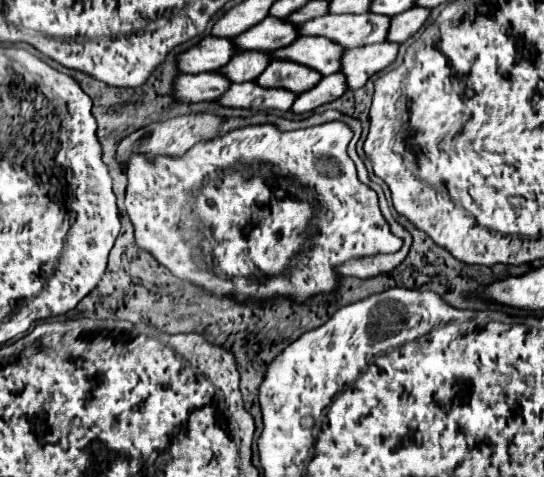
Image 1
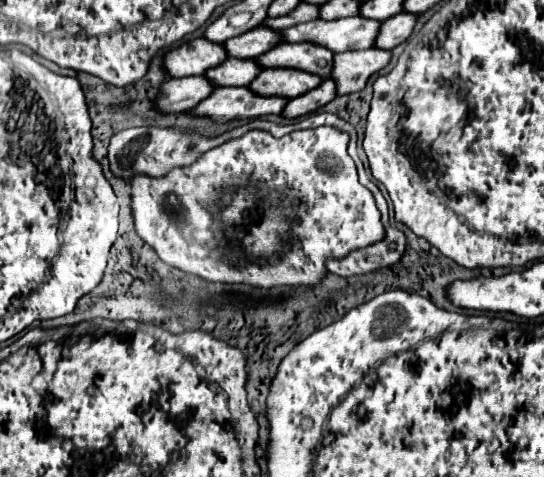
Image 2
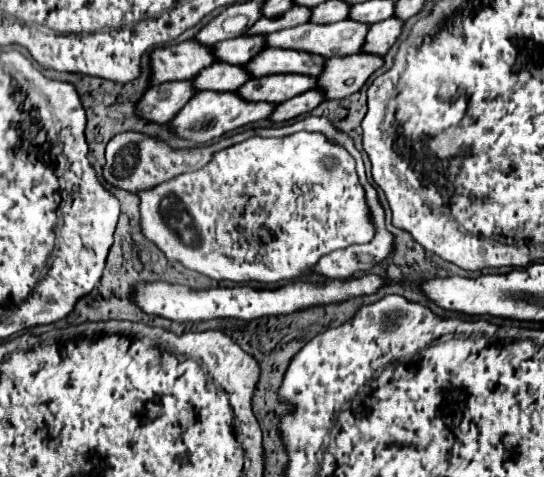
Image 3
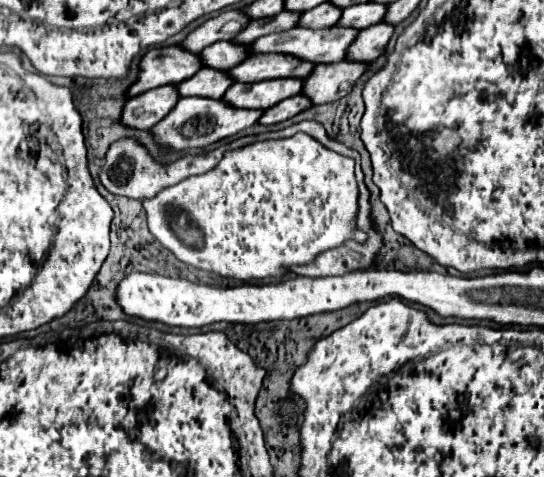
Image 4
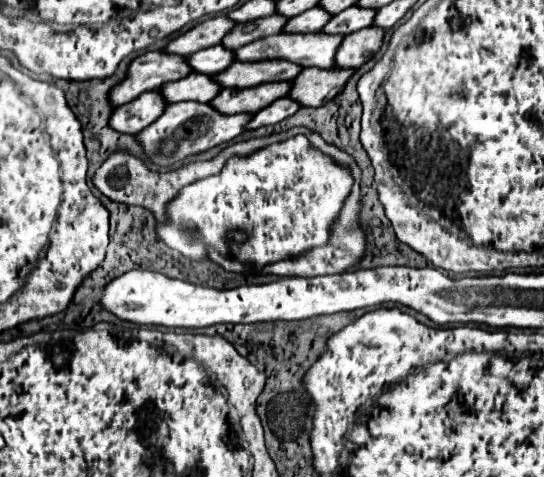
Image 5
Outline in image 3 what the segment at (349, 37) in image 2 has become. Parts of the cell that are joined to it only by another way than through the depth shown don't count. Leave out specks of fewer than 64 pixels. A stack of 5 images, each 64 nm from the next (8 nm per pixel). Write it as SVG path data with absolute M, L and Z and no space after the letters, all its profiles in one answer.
M340 20L340 22L332 22L332 24L314 24L314 22L306 22L288 30L278 30L274 34L266 36L266 44L268 46L276 46L276 48L296 48L296 50L306 50L306 52L314 52L326 58L332 56L348 56L348 54L356 54L362 50L364 46L364 36L368 34L368 24L358 24L356 20Z

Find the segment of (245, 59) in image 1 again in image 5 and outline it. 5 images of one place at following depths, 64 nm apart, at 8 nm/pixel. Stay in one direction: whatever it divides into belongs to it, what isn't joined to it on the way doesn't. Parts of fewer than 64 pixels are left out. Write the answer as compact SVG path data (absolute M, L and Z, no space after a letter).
M192 72L184 80L164 84L160 90L164 92L166 102L172 104L172 102L182 102L182 100L212 102L222 88L220 84L216 84L214 76L202 76L198 72Z

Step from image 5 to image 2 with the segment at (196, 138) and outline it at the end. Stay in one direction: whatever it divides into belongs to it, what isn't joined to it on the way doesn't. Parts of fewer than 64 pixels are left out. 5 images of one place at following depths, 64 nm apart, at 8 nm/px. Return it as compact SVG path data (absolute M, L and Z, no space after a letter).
M224 86L216 88L206 100L202 100L196 108L192 108L192 112L210 116L214 122L226 122L236 118L258 118L266 114L280 114L286 104L288 98L256 96L256 92L252 92L248 86L242 88Z

